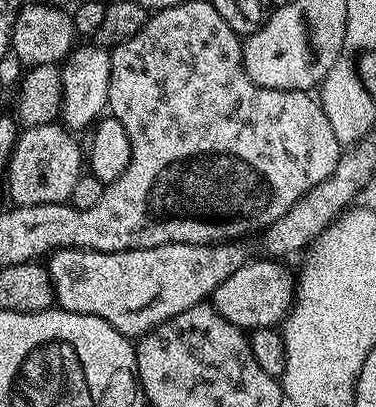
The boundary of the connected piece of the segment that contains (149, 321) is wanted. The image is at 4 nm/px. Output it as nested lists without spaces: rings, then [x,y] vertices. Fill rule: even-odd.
[[[226,242],[224,244],[164,244],[154,248],[140,248],[139,250],[127,250],[126,252],[92,252],[86,248],[61,248],[58,252],[52,253],[48,257],[47,267],[49,277],[53,283],[56,307],[65,308],[68,312],[74,312],[75,314],[95,314],[95,318],[103,318],[103,322],[111,322],[111,326],[115,326],[115,330],[119,330],[119,334],[130,338],[140,338],[151,330],[155,330],[163,322],[175,318],[175,314],[183,314],[183,310],[191,310],[197,304],[206,303],[212,297],[213,291],[219,286],[219,282],[231,278],[231,274],[235,274],[235,270],[239,270],[239,266],[247,263],[247,255],[245,256],[243,245],[244,243],[241,242]]]

